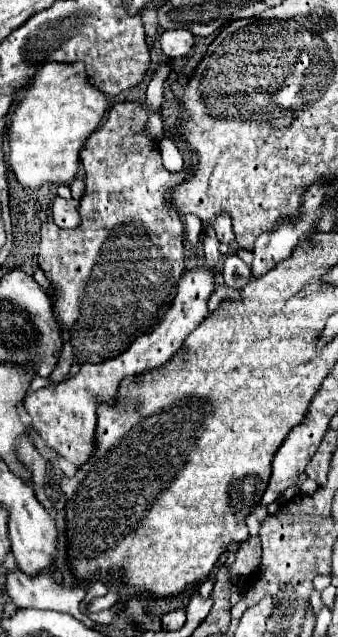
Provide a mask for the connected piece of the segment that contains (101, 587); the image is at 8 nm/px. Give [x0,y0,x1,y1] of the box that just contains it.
[84,580,108,603]

